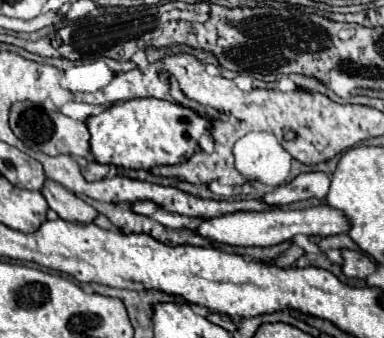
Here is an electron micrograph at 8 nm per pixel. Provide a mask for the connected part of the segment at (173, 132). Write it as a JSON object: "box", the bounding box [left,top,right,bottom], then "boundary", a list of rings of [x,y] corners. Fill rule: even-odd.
{"box":[86,98,210,168],"boundary":[[[136,98],[116,102],[98,116],[86,118],[90,130],[90,152],[96,162],[122,168],[144,168],[186,162],[198,148],[198,136],[210,134],[208,118],[176,102],[158,98]]]}

